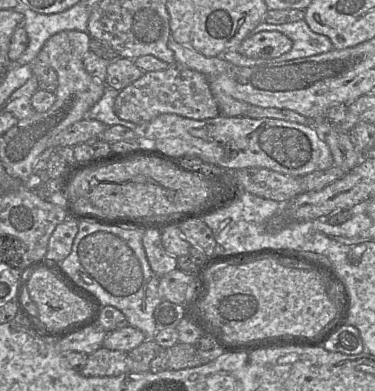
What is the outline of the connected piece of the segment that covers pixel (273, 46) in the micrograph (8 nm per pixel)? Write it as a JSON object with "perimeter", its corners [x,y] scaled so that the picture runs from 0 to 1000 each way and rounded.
{"perimeter":[[[696,79],[656,95],[632,128],[661,148],[723,153],[776,128],[781,107],[741,79]]]}

